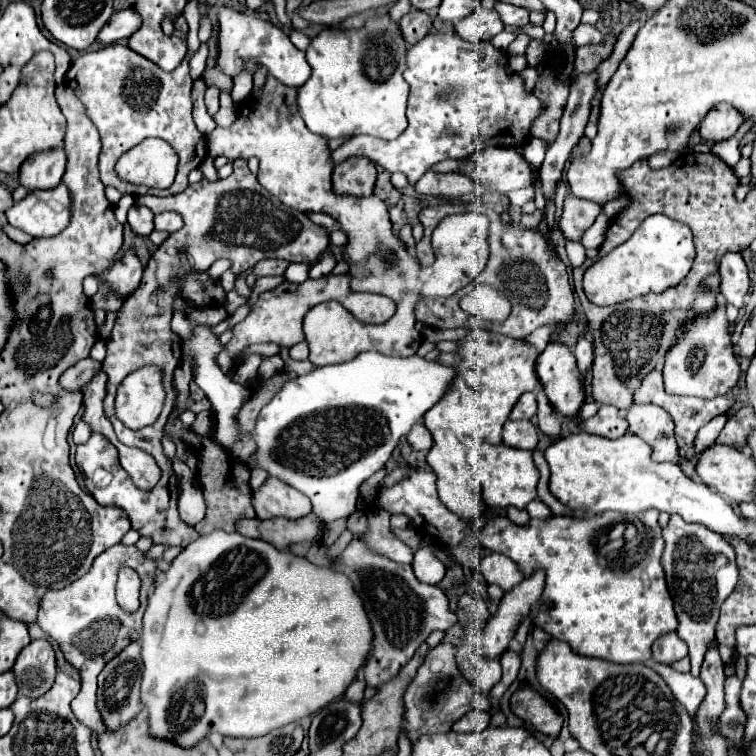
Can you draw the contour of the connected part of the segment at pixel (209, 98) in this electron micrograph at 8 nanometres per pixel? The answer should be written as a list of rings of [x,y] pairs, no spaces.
[[[219,88],[207,90],[207,94],[205,94],[205,104],[207,104],[209,114],[215,114],[215,112],[219,110]]]

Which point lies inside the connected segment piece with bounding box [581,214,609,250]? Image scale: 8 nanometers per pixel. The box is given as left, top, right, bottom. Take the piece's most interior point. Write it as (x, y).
(594, 236)

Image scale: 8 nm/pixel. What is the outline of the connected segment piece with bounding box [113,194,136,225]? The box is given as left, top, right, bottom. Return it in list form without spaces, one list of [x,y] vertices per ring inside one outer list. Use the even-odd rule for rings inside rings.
[[[125,194],[114,206],[115,217],[122,225],[127,223],[127,210],[133,206],[133,202],[136,202],[136,200],[133,200],[133,196],[127,196],[127,194]]]

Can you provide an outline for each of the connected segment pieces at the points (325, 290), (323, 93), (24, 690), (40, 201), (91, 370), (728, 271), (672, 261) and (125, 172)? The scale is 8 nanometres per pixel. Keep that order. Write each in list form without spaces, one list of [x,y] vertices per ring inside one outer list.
[[[341,274],[341,276],[323,276],[319,280],[305,280],[301,284],[293,284],[293,282],[283,282],[281,286],[277,286],[275,290],[269,290],[269,292],[263,292],[259,296],[259,300],[255,302],[255,306],[251,308],[249,316],[235,324],[233,328],[233,338],[229,340],[227,344],[227,350],[231,354],[231,358],[235,360],[235,364],[241,364],[249,354],[245,354],[245,350],[251,346],[251,344],[257,344],[257,342],[275,342],[279,346],[295,346],[299,344],[301,340],[305,340],[305,334],[303,334],[303,316],[307,314],[309,308],[313,308],[315,304],[321,304],[321,302],[327,302],[327,300],[337,300],[341,306],[345,306],[345,300],[355,294],[351,292],[349,288],[349,276],[347,274]]]
[[[389,16],[369,20],[361,30],[337,30],[327,28],[315,36],[307,48],[307,62],[313,68],[311,78],[297,92],[297,106],[305,126],[327,138],[353,138],[359,134],[377,136],[383,140],[395,140],[405,128],[405,108],[409,98],[409,84],[403,80],[405,72],[405,52],[407,46],[401,38],[399,26],[389,20]]]
[[[33,640],[27,644],[13,666],[21,696],[39,698],[51,690],[55,680],[55,652],[47,640]]]
[[[63,184],[51,190],[35,190],[21,202],[15,202],[15,206],[5,214],[11,226],[31,234],[33,238],[49,238],[69,224],[71,196]]]
[[[85,358],[81,360],[79,364],[71,366],[63,376],[61,376],[61,386],[67,388],[67,390],[81,390],[97,372],[101,370],[101,364],[91,360],[91,358]]]
[[[725,254],[721,258],[721,294],[727,304],[735,308],[743,308],[743,298],[749,292],[749,276],[747,266],[741,254]]]
[[[655,214],[649,216],[627,242],[587,268],[583,278],[585,294],[593,304],[607,306],[649,292],[663,292],[667,286],[675,286],[681,282],[681,278],[685,278],[693,266],[693,260],[695,248],[691,230],[681,222],[675,222],[663,214]]]
[[[145,138],[119,158],[115,170],[121,179],[132,184],[169,188],[175,180],[177,164],[179,158],[171,144],[159,138]]]

